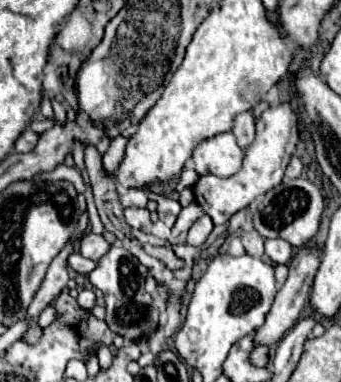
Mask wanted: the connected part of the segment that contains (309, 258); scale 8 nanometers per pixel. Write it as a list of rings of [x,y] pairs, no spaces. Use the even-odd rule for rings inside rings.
[[[303,247],[303,249],[299,249],[299,251],[293,255],[293,259],[287,263],[287,267],[289,267],[289,277],[287,277],[285,285],[279,289],[279,293],[277,293],[277,297],[275,297],[275,303],[273,303],[271,311],[267,313],[267,319],[265,319],[263,327],[255,331],[255,339],[253,339],[253,341],[255,341],[255,347],[279,343],[281,337],[297,323],[299,313],[301,313],[303,305],[307,303],[307,297],[309,297],[309,293],[311,293],[311,283],[313,283],[313,277],[315,277],[315,273],[317,273],[319,261],[321,261],[321,253],[319,253],[317,249]]]

